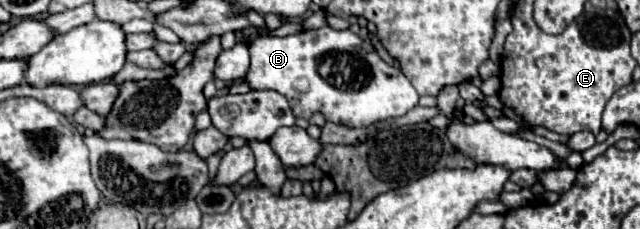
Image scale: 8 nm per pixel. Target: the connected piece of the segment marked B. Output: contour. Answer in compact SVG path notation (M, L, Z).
M324 26L318 30L304 30L286 38L258 36L248 44L248 48L252 64L246 74L246 84L252 90L276 90L286 96L296 118L308 120L314 112L320 112L326 120L334 124L364 128L380 120L404 116L418 102L418 92L406 80L406 76L398 68L388 66L370 46L370 42L364 42L358 34L350 30L334 30L330 26Z

